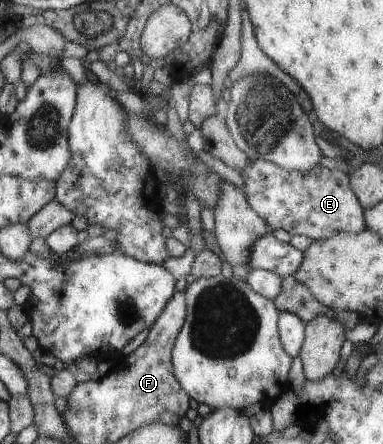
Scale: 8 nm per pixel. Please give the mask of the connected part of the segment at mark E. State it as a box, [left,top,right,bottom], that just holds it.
[241,158,367,240]

